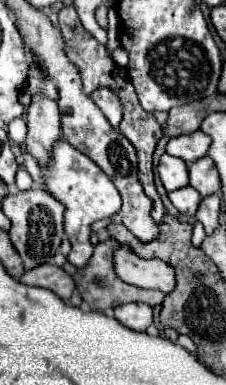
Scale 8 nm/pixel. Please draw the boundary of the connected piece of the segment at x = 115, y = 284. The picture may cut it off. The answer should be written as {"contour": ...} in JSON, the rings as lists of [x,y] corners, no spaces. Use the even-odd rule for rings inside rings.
{"contour":[[[112,237],[100,241],[100,243],[94,247],[94,255],[90,257],[88,265],[82,267],[82,269],[78,269],[78,271],[72,275],[72,279],[74,279],[74,283],[76,283],[76,287],[78,287],[80,295],[82,295],[82,299],[90,305],[92,311],[106,311],[106,309],[110,309],[110,307],[118,307],[118,305],[132,303],[132,301],[142,301],[142,303],[146,303],[146,305],[150,305],[150,307],[160,305],[162,299],[164,299],[164,295],[162,295],[160,291],[146,291],[146,289],[138,289],[138,287],[132,287],[132,285],[120,281],[120,277],[118,277],[116,271],[114,271],[114,261],[112,261],[112,253],[118,251],[120,247],[122,247],[122,245],[120,245],[116,239],[112,239]]]}

